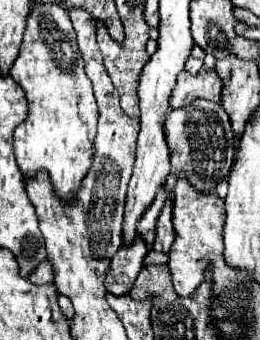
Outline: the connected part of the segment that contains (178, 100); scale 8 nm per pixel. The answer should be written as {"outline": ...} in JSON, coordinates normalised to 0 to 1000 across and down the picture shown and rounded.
{"outline":[[[777,197],[754,221],[731,221],[723,209],[685,221],[677,256],[654,279],[654,321],[715,315],[754,291],[800,291],[823,303],[854,297],[854,232],[831,203]]]}

